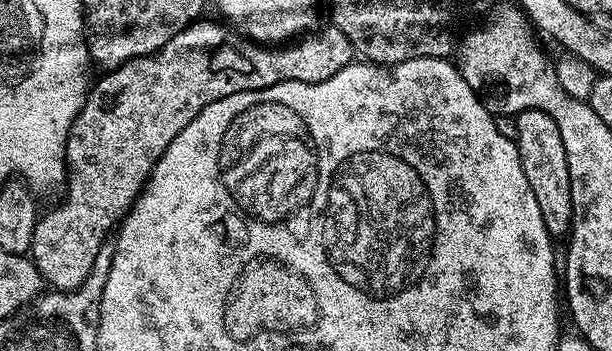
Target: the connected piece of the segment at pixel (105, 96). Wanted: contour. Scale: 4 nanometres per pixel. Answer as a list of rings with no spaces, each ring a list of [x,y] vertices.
[[[200,18],[185,30],[173,34],[173,38],[169,42],[165,42],[165,46],[154,56],[138,56],[136,60],[127,60],[120,68],[110,69],[106,74],[100,75],[103,76],[100,80],[98,77],[92,83],[85,106],[75,119],[67,139],[67,178],[65,181],[67,201],[60,208],[55,208],[52,212],[44,211],[40,215],[39,221],[35,223],[33,242],[29,253],[29,259],[35,263],[37,270],[43,275],[44,281],[54,291],[72,292],[74,288],[81,286],[81,282],[85,282],[85,278],[89,278],[89,270],[93,270],[93,262],[97,262],[97,254],[102,250],[104,244],[108,243],[109,237],[116,231],[117,226],[122,224],[124,216],[131,211],[131,207],[138,200],[140,192],[146,187],[147,181],[150,180],[155,163],[159,161],[161,154],[165,154],[169,142],[173,142],[173,138],[177,138],[177,134],[181,134],[181,130],[185,130],[185,126],[189,126],[189,122],[193,122],[193,118],[197,118],[197,114],[201,114],[201,110],[205,110],[205,106],[209,106],[209,102],[221,102],[221,98],[229,98],[229,94],[265,90],[269,86],[277,86],[281,82],[309,82],[310,84],[325,82],[329,78],[333,78],[333,74],[337,74],[353,60],[353,49],[349,38],[345,38],[345,34],[341,34],[341,30],[337,30],[334,26],[326,26],[327,28],[323,29],[320,27],[310,34],[298,37],[286,46],[268,46],[266,44],[256,44],[254,40],[240,36],[234,28],[226,23],[218,22],[219,24],[214,24],[213,21],[207,19]]]

